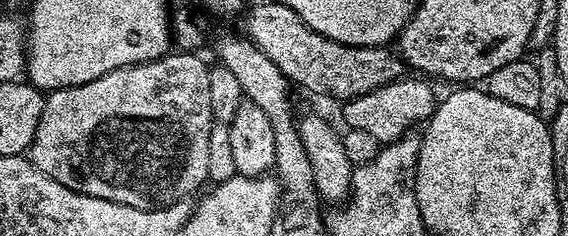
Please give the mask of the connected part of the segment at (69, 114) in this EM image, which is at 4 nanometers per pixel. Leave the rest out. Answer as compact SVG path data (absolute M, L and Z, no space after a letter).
M171 51L157 58L155 61L146 61L140 65L126 65L120 69L109 71L89 83L74 85L68 89L52 89L46 94L41 121L37 123L37 133L33 135L33 143L29 150L29 159L49 179L57 179L65 187L78 193L84 193L97 199L109 199L113 203L121 203L138 209L163 209L178 201L190 198L190 193L198 191L207 181L209 167L209 135L213 118L209 107L209 65L201 58L195 57L191 51Z

